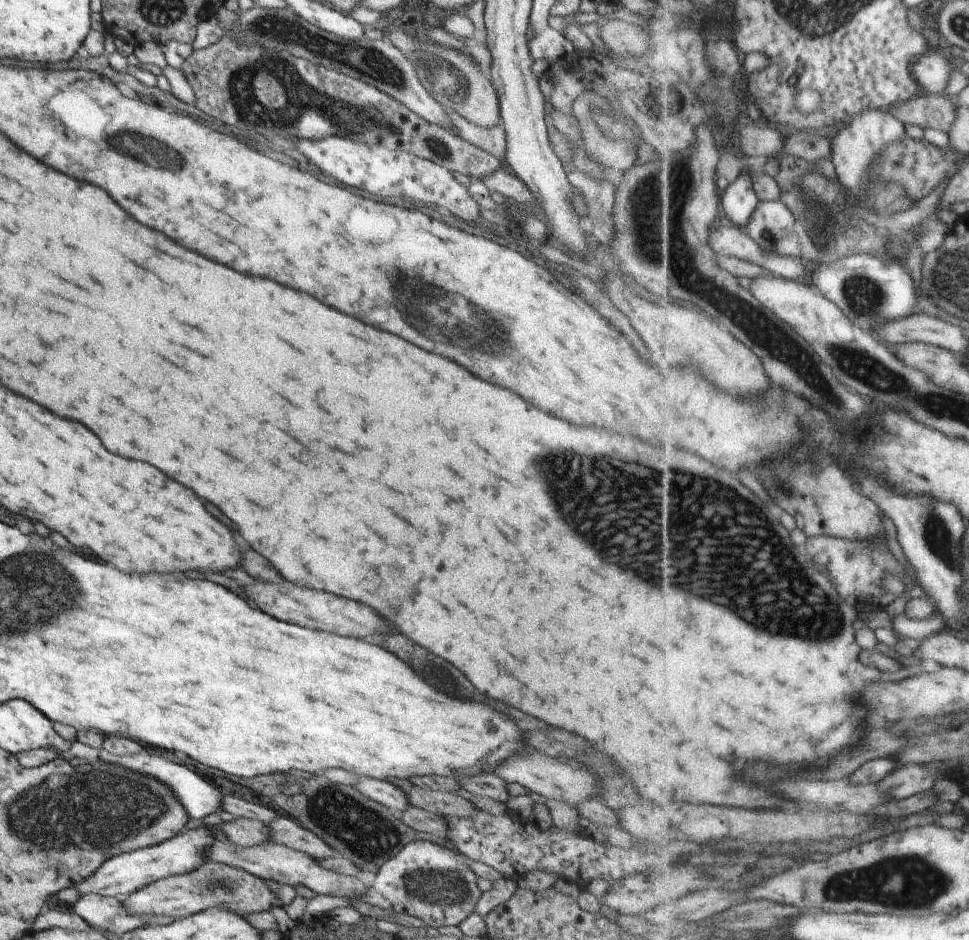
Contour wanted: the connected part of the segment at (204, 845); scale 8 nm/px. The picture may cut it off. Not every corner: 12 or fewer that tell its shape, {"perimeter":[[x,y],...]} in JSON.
{"perimeter":[[209,821],[113,856],[73,888],[121,897],[193,872],[213,844]]}

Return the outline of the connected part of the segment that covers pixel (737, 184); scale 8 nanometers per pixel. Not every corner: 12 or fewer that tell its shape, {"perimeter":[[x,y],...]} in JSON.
{"perimeter":[[751,174],[721,193],[722,214],[747,229],[760,204]]}

